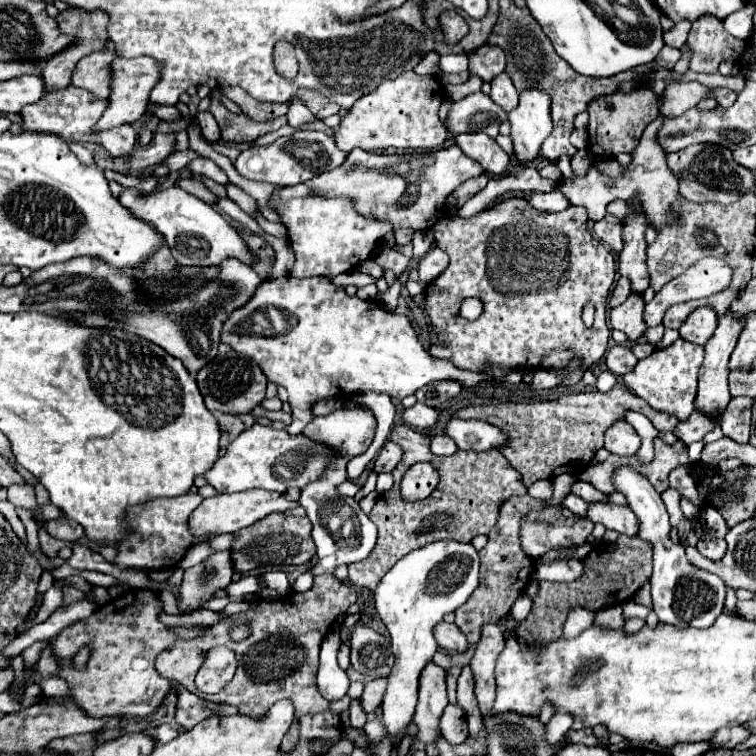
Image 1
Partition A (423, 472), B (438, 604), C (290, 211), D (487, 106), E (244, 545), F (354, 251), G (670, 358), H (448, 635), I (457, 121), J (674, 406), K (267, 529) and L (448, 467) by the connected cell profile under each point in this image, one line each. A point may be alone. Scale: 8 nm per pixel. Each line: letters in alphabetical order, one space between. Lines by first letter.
A
B
C F
D I
E K
G J
H
L

